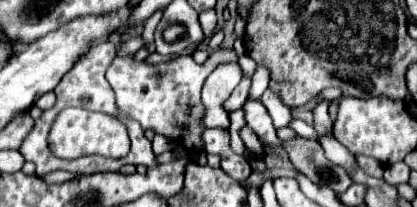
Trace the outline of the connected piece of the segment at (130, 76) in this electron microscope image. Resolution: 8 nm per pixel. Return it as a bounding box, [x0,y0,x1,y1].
[107,50,237,150]

